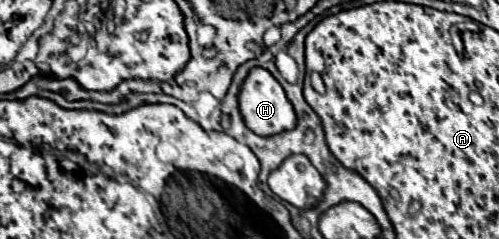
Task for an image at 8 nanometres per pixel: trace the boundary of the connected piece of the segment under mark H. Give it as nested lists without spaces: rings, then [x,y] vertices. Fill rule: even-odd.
[[[256,67],[248,73],[242,91],[238,95],[238,103],[240,103],[240,113],[246,121],[246,125],[262,137],[270,137],[270,135],[278,135],[282,131],[290,131],[296,127],[296,113],[292,103],[288,101],[282,85],[262,67]]]

